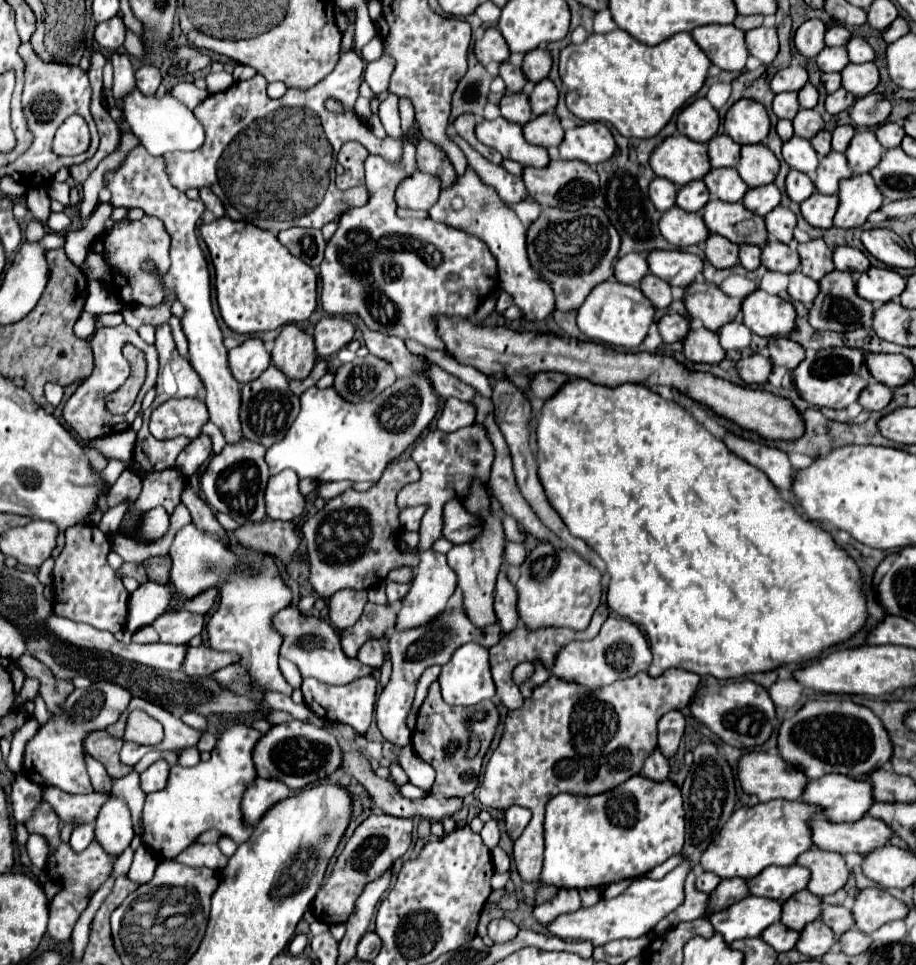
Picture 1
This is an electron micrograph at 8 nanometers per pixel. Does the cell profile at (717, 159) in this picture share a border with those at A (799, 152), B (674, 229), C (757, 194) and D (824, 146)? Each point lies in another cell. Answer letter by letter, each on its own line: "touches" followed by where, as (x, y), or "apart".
A: apart
B: apart
C: apart
D: apart

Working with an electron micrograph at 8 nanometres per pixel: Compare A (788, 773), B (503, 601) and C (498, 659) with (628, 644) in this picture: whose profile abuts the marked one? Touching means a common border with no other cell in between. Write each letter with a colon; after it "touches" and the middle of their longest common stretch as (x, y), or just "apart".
A: apart
B: apart
C: touches (569, 643)

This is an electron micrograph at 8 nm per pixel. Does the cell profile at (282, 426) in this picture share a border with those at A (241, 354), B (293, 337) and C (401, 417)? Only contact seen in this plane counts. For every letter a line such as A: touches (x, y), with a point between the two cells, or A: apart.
A: touches (257, 377)
B: touches (281, 371)
C: touches (289, 427)

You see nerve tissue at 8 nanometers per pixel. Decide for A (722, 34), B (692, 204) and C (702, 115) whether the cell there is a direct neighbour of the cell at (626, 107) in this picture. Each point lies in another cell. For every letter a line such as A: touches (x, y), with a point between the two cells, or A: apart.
A: touches (701, 48)
B: apart
C: touches (686, 104)

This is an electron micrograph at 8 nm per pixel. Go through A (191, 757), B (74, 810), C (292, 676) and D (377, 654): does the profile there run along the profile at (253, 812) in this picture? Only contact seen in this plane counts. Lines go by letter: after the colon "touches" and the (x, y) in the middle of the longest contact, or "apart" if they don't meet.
A: apart
B: apart
C: apart
D: apart

